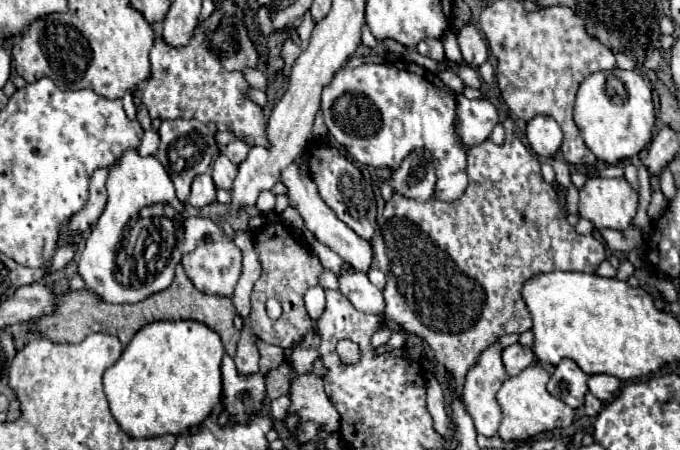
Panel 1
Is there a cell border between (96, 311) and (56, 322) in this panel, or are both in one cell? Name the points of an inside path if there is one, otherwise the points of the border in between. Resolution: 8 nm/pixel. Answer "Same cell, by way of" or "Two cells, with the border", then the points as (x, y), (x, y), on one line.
Same cell, by way of (78, 320)

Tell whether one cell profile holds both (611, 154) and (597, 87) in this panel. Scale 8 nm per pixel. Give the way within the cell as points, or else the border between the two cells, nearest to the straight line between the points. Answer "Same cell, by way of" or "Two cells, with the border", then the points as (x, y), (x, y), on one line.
Same cell, by way of (608, 136)

